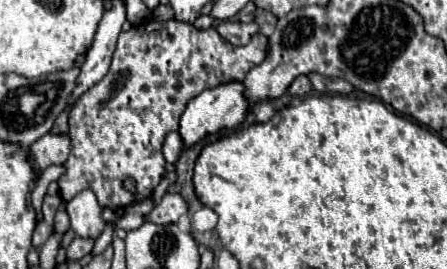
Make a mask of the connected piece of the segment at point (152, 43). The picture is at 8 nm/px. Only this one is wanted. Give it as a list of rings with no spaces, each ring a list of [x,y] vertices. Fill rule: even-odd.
[[[150,19],[150,21],[142,23],[142,25],[132,27],[130,31],[122,31],[120,37],[118,37],[118,43],[116,43],[116,51],[114,51],[114,57],[112,57],[110,71],[102,77],[102,81],[98,81],[94,87],[90,87],[86,93],[82,93],[82,97],[78,97],[78,101],[70,107],[70,125],[68,125],[70,129],[68,129],[68,133],[70,133],[70,139],[72,139],[72,157],[68,157],[68,161],[64,163],[64,165],[66,165],[66,173],[58,179],[62,199],[64,199],[64,201],[70,201],[76,193],[80,193],[80,191],[84,191],[84,189],[92,189],[92,191],[96,193],[100,207],[126,207],[126,205],[130,205],[136,197],[140,197],[140,199],[142,199],[142,197],[148,197],[148,195],[156,189],[156,185],[160,183],[160,179],[162,179],[162,175],[164,175],[164,163],[166,163],[166,161],[164,161],[164,155],[162,155],[164,139],[166,139],[166,135],[168,135],[170,131],[178,131],[178,119],[180,119],[180,115],[184,113],[188,101],[194,99],[198,93],[202,93],[202,91],[206,91],[206,89],[212,89],[212,87],[218,87],[218,85],[222,85],[222,83],[226,83],[226,81],[242,81],[244,75],[246,75],[254,65],[260,65],[264,59],[266,59],[266,37],[264,37],[262,33],[256,33],[248,45],[232,47],[226,39],[222,39],[222,37],[216,33],[214,27],[210,27],[210,29],[206,29],[206,31],[200,31],[200,29],[196,29],[194,25],[182,23],[182,21],[178,21],[178,19],[170,19],[170,21],[152,21],[152,19]],[[126,179],[134,179],[134,183],[136,183],[136,195],[130,193],[130,191],[124,187],[124,181],[126,181]]]

